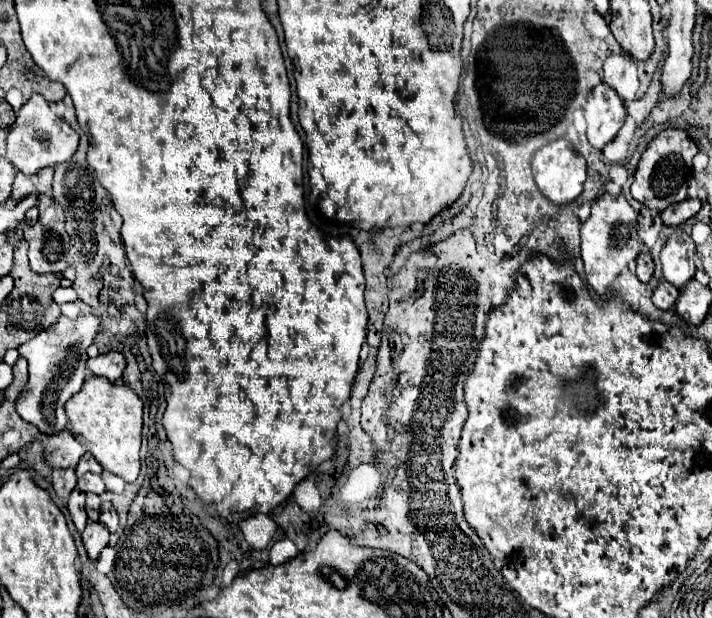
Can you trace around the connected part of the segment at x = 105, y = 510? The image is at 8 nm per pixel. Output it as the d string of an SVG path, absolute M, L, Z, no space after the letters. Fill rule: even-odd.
M105 500L105 502L101 504L101 516L99 516L99 522L103 522L103 524L109 528L109 532L115 534L119 518L117 518L117 512L115 512L115 508L113 508L113 504L111 504L109 500Z

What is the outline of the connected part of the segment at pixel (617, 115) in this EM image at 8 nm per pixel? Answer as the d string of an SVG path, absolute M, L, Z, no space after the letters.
M603 82L593 88L593 98L585 106L587 140L595 150L603 150L625 122L625 106L613 88Z

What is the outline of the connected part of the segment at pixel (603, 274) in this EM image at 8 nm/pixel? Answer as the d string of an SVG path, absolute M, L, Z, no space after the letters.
M601 194L593 204L591 204L591 216L583 222L581 226L581 258L585 264L585 278L587 284L599 294L607 294L611 290L611 284L615 278L621 274L623 268L629 268L631 262L637 260L637 278L641 282L649 282L653 276L653 260L649 254L641 252L641 238L637 234L639 224L635 210L631 204L625 200L623 194L611 196L611 194Z

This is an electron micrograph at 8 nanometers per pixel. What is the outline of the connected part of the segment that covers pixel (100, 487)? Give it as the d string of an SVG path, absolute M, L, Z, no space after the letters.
M85 474L83 478L79 478L77 488L81 488L83 492L93 492L93 494L103 494L105 492L105 482L101 474Z

